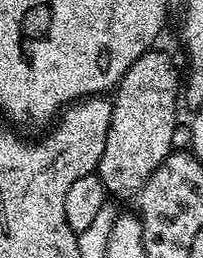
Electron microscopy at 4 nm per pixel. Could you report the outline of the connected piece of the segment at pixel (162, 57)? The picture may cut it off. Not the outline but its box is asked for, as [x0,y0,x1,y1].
[96,50,179,197]

